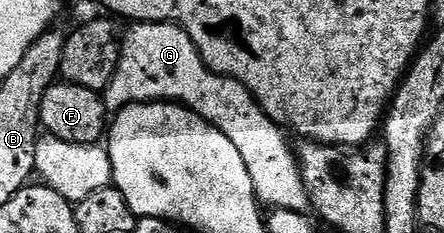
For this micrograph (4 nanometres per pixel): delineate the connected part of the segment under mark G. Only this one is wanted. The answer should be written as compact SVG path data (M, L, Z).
M144 21L134 23L129 26L130 30L125 30L124 40L122 41L122 57L118 60L118 69L114 72L114 78L110 81L110 86L104 91L104 100L106 108L110 111L117 111L124 108L126 105L135 105L136 103L144 103L145 101L172 101L180 105L185 105L187 109L193 113L198 113L210 125L215 125L221 133L228 135L228 139L232 139L232 143L236 143L236 151L240 151L240 159L244 159L244 167L248 167L248 175L252 175L252 187L257 195L259 202L263 206L270 205L271 210L275 209L295 209L302 211L307 208L308 198L306 188L302 182L302 168L298 165L298 159L295 150L290 149L290 145L286 142L286 137L281 133L279 122L273 121L270 116L258 106L258 101L254 96L239 83L235 77L224 77L221 73L214 73L202 61L202 56L198 54L198 48L192 43L192 39L187 35L186 30L177 23L167 23L165 21Z

